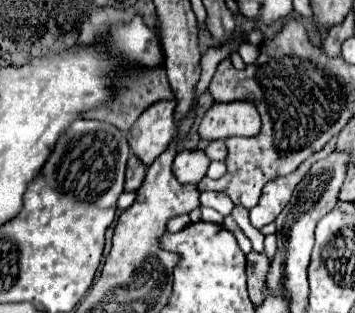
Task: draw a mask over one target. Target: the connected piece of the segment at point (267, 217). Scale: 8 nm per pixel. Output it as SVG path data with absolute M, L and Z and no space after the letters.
M332 138L324 150L320 150L318 154L310 156L304 164L300 164L300 168L288 176L282 176L282 178L276 178L276 180L270 180L264 190L262 190L262 196L260 196L260 202L250 210L250 222L254 228L262 228L270 222L276 220L276 216L280 214L280 210L288 204L288 198L292 198L292 190L304 180L304 174L310 170L310 166L322 158L326 158L328 154L332 154L332 150L336 148L336 138Z

